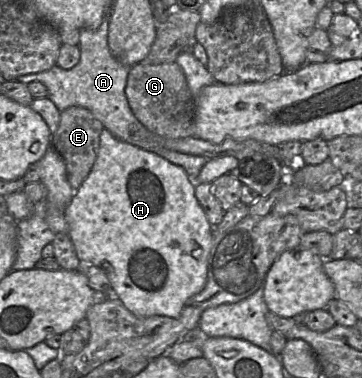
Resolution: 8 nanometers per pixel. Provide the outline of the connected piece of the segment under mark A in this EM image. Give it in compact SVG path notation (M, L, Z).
M109 16L105 17L101 25L95 30L80 30L78 45L80 60L73 68L63 69L54 66L44 72L20 76L16 80L26 84L32 81L41 82L48 89L47 97L56 105L59 111L62 112L71 106L80 106L90 110L103 123L104 128L117 139L153 152L171 163L181 166L185 169L189 178L196 182L202 167L209 158L169 150L154 142L155 134L138 121L129 106L125 87L130 67L122 65L111 54L108 46L108 29Z

